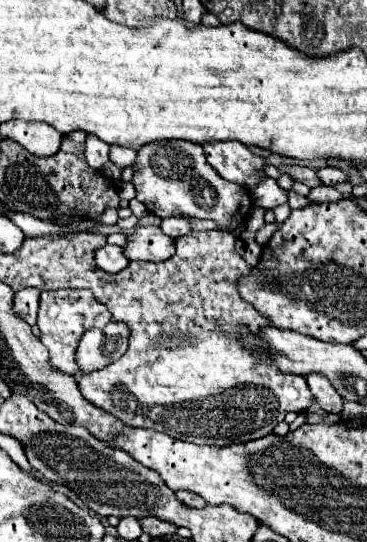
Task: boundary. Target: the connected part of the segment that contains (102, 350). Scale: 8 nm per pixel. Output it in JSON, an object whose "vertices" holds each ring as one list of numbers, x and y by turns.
{"vertices":[[108,323,104,329,90,329,84,333,76,351,76,363,82,373,92,373,110,365,126,353,126,339,130,331,124,323]]}

